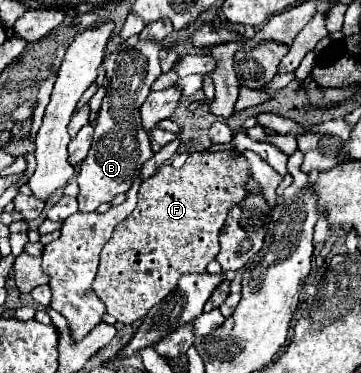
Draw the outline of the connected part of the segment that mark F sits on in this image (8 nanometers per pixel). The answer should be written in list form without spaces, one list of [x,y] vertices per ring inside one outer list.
[[[229,151],[191,152],[179,170],[171,164],[163,164],[155,176],[141,182],[137,208],[115,228],[111,240],[101,250],[99,270],[93,280],[93,290],[105,302],[107,314],[123,324],[133,324],[143,318],[151,306],[169,296],[177,288],[181,276],[205,272],[207,264],[219,252],[217,234],[229,210],[247,194],[249,166],[243,166],[243,162],[243,156],[235,156]]]

